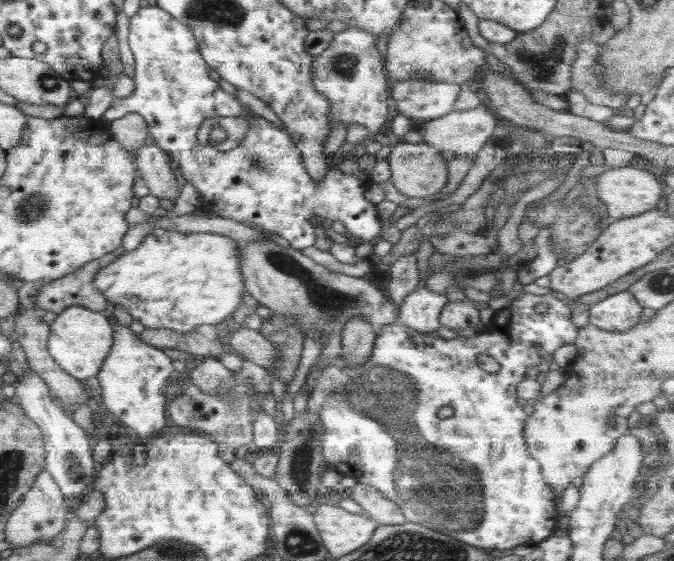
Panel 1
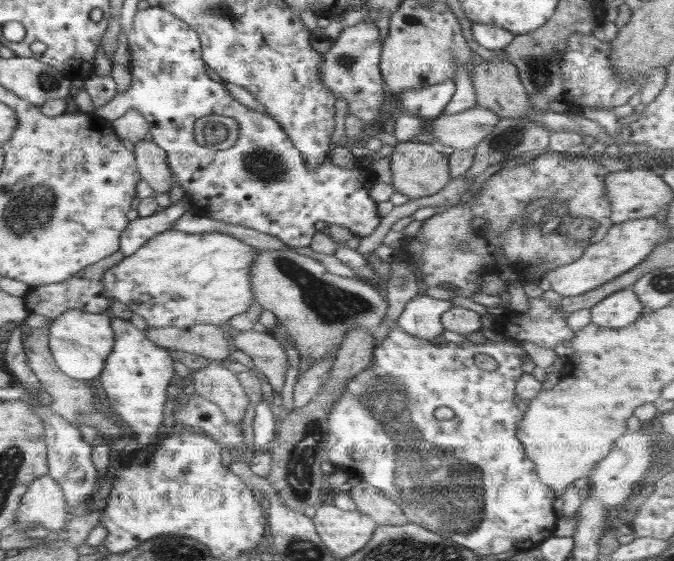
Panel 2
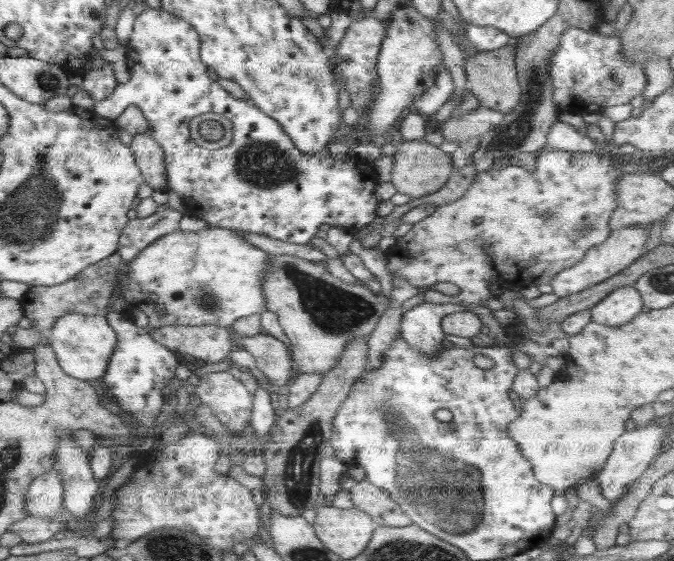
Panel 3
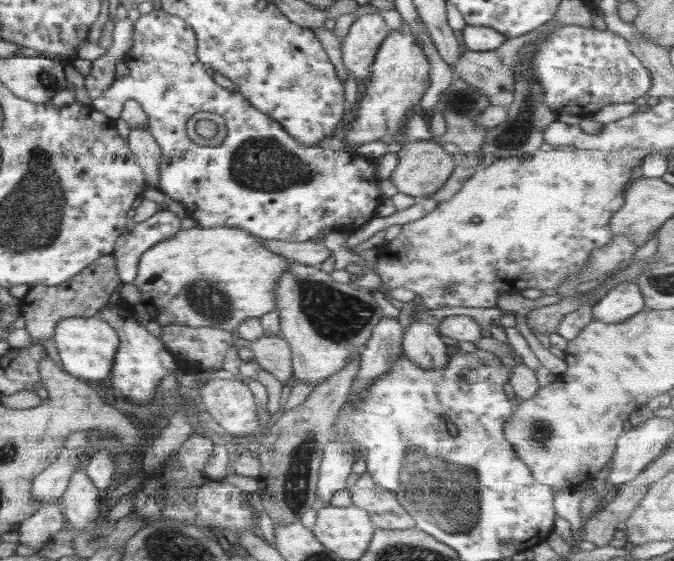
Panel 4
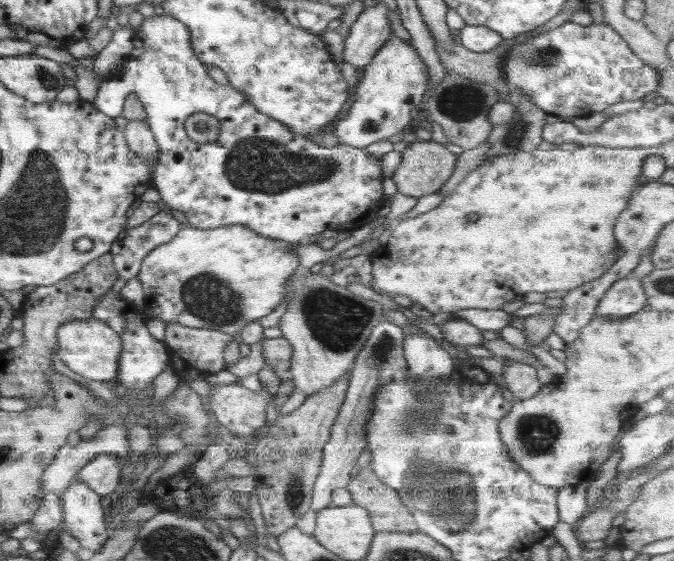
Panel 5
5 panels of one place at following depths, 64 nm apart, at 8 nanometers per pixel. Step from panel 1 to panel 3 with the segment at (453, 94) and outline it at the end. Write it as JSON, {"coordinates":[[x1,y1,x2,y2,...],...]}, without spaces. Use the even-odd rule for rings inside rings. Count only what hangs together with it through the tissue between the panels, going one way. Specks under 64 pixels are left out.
{"coordinates":[[446,66,438,68,436,83,425,89,422,96,412,99,408,110,416,110,423,116,433,115,444,106,453,94,453,80]]}

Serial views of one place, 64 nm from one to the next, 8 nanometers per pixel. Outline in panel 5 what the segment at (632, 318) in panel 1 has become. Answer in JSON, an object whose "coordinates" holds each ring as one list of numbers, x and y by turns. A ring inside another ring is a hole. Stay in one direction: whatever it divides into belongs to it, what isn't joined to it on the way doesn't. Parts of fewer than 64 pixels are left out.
{"coordinates":[[631,275,612,284,599,300,595,314,616,320,641,311,646,305,641,279]]}

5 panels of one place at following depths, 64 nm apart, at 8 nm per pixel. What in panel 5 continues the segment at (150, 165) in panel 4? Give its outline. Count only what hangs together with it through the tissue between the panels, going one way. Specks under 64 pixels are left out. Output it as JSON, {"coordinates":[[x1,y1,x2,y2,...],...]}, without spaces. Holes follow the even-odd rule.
{"coordinates":[[128,120,123,134,129,149,133,150,142,160,155,160,159,156,159,146,146,121]]}

